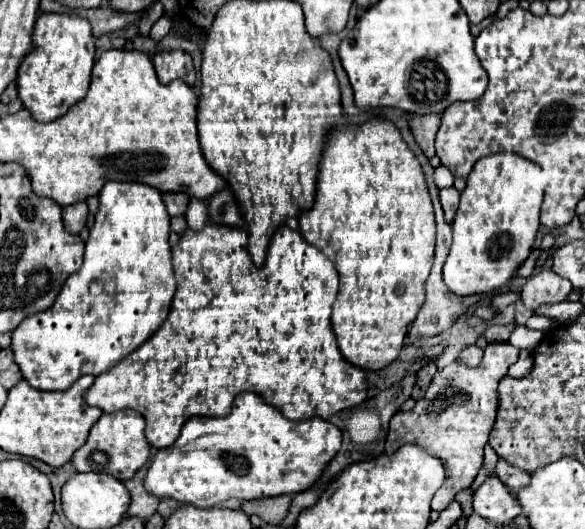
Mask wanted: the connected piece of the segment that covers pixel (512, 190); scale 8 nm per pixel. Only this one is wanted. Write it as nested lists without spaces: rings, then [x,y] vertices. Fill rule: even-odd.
[[[500,152],[500,154],[480,158],[474,164],[468,176],[468,184],[460,194],[460,206],[452,222],[454,242],[444,264],[444,282],[454,294],[468,296],[468,294],[492,292],[504,286],[512,278],[516,268],[528,258],[534,246],[534,240],[540,228],[542,196],[544,196],[544,180],[542,180],[540,166],[520,154]]]

